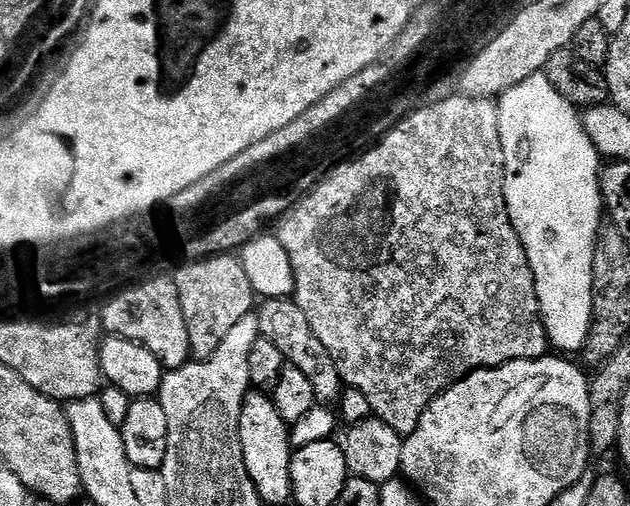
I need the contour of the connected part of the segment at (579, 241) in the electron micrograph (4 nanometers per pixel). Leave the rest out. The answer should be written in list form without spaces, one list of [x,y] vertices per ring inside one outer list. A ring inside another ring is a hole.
[[[545,72],[534,73],[528,79],[516,83],[512,88],[501,94],[496,101],[498,107],[498,126],[500,127],[500,143],[504,151],[504,163],[502,182],[504,183],[504,199],[508,207],[508,215],[524,251],[528,255],[528,263],[534,272],[534,286],[538,296],[538,309],[542,313],[542,326],[546,328],[546,336],[549,344],[554,345],[559,354],[574,355],[586,346],[588,331],[590,330],[590,320],[592,319],[592,255],[594,254],[594,244],[598,238],[598,230],[603,228],[604,206],[602,203],[602,192],[600,190],[600,154],[596,146],[590,141],[582,126],[582,118],[579,110],[552,87],[552,83],[546,78]]]

